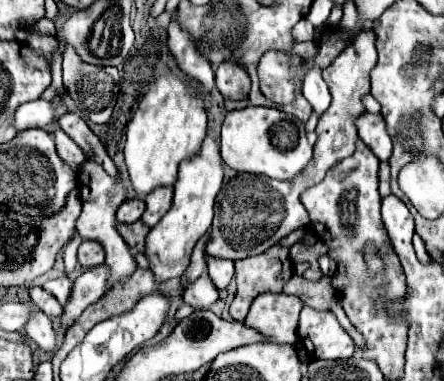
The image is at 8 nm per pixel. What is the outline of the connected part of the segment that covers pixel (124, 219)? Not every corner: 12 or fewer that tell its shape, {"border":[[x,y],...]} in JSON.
{"border":[[141,199],[125,201],[117,209],[119,223],[135,223],[145,211]]}

